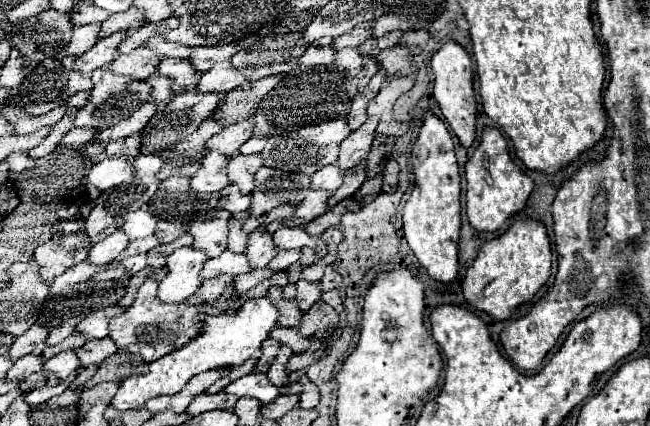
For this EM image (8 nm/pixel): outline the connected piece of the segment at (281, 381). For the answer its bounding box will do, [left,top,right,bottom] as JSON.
[267,347,293,387]

